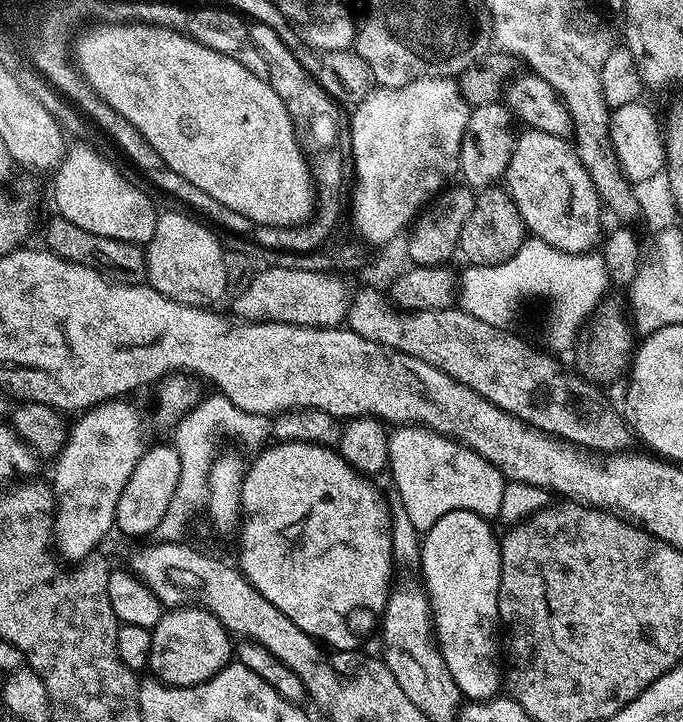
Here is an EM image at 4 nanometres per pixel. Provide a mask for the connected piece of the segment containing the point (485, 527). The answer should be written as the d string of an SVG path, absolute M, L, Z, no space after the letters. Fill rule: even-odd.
M450 510L450 514L442 514L442 518L438 518L438 522L434 522L434 526L423 533L420 545L419 571L424 572L422 588L432 612L434 641L444 659L444 665L460 688L461 697L472 702L491 700L502 688L502 668L501 665L496 665L495 640L500 618L500 540L492 533L488 524L491 523L485 517L470 510Z

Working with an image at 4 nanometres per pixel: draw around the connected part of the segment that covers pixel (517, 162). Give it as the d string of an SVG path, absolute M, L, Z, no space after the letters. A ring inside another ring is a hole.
M528 128L516 136L514 154L503 183L522 214L525 229L535 239L570 254L588 254L601 243L602 203L586 166L567 139Z

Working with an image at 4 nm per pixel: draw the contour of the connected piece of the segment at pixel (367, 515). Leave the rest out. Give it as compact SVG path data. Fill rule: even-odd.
M294 440L276 442L273 445L273 448L265 447L263 449L265 452L253 464L249 463L247 465L244 474L242 498L240 499L242 527L239 529L239 532L241 532L238 567L243 572L244 577L256 587L258 594L262 594L262 598L266 598L266 602L270 602L275 608L282 610L282 614L286 614L286 618L290 618L290 622L294 622L294 626L301 628L313 640L321 645L329 644L329 646L324 646L342 652L351 652L359 649L363 645L360 643L375 628L377 631L378 621L383 617L384 608L388 605L388 597L390 595L388 583L392 580L392 568L394 569L392 558L392 515L388 512L388 501L385 493L383 491L380 493L368 481L371 479L367 475L357 472L355 468L351 468L340 457L340 453L335 447L326 444L307 444L306 442Z

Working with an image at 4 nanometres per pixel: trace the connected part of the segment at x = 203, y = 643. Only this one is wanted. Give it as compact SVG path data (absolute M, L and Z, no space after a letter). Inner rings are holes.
M172 606L152 629L148 668L151 675L164 684L193 688L214 678L214 674L228 665L233 656L233 637L212 612L203 606Z

